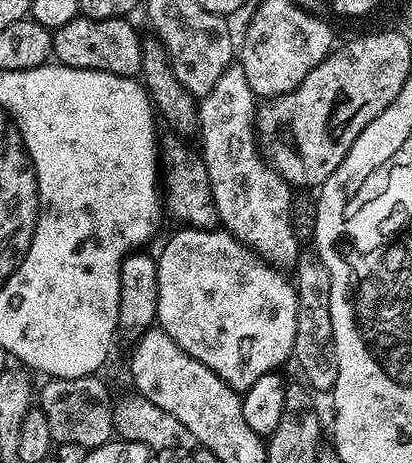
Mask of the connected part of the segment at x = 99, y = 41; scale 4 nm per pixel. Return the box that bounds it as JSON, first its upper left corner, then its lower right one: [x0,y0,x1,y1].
[53,16,143,78]

